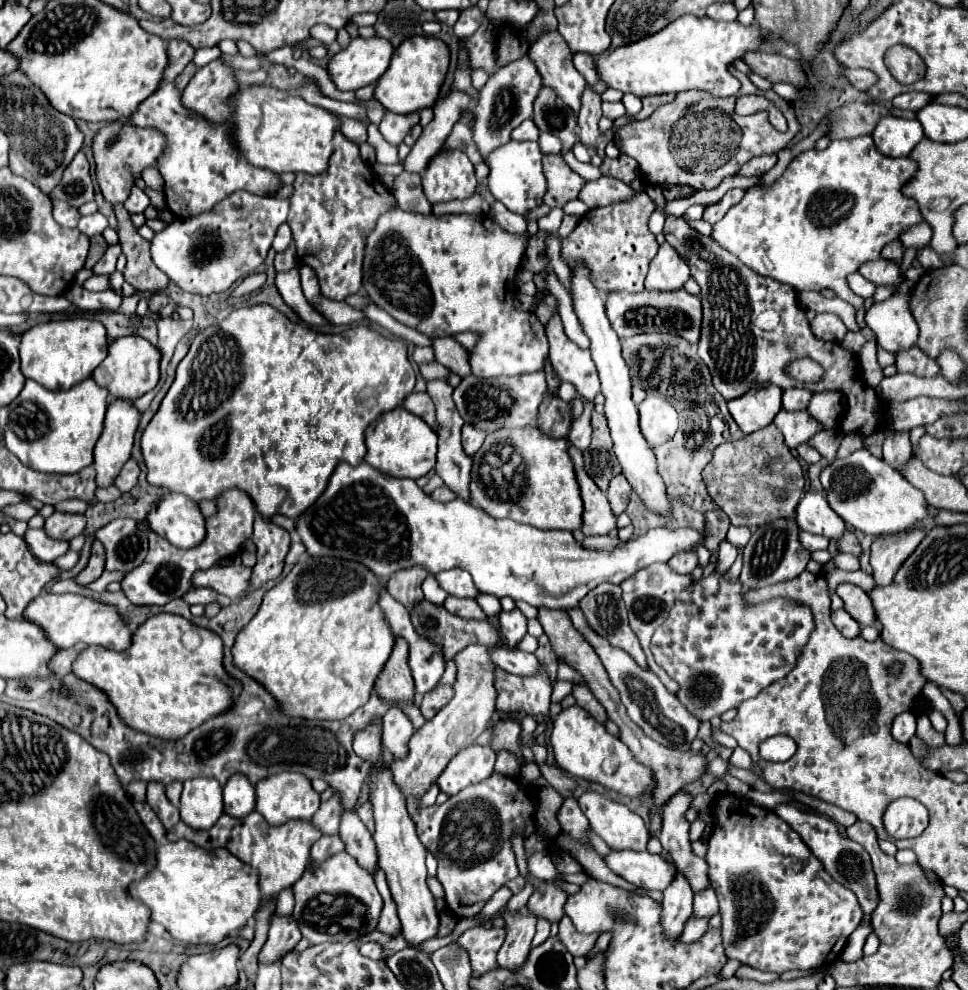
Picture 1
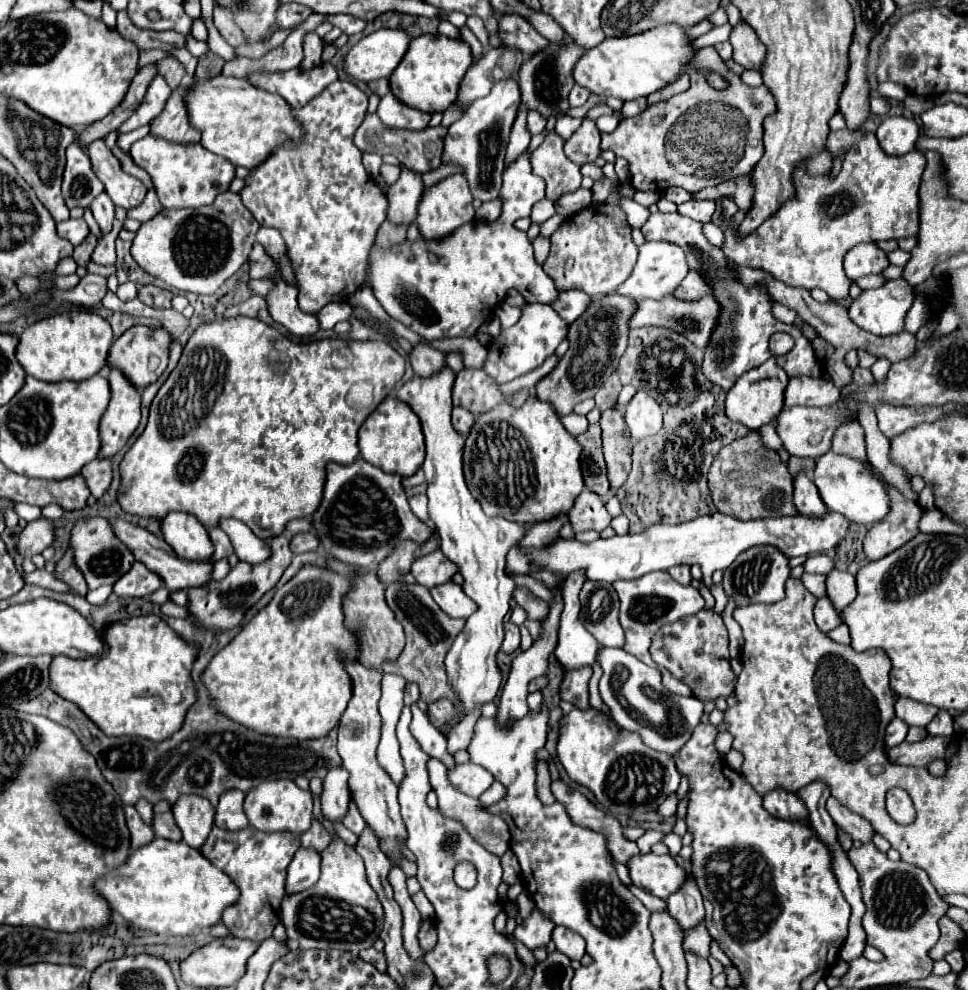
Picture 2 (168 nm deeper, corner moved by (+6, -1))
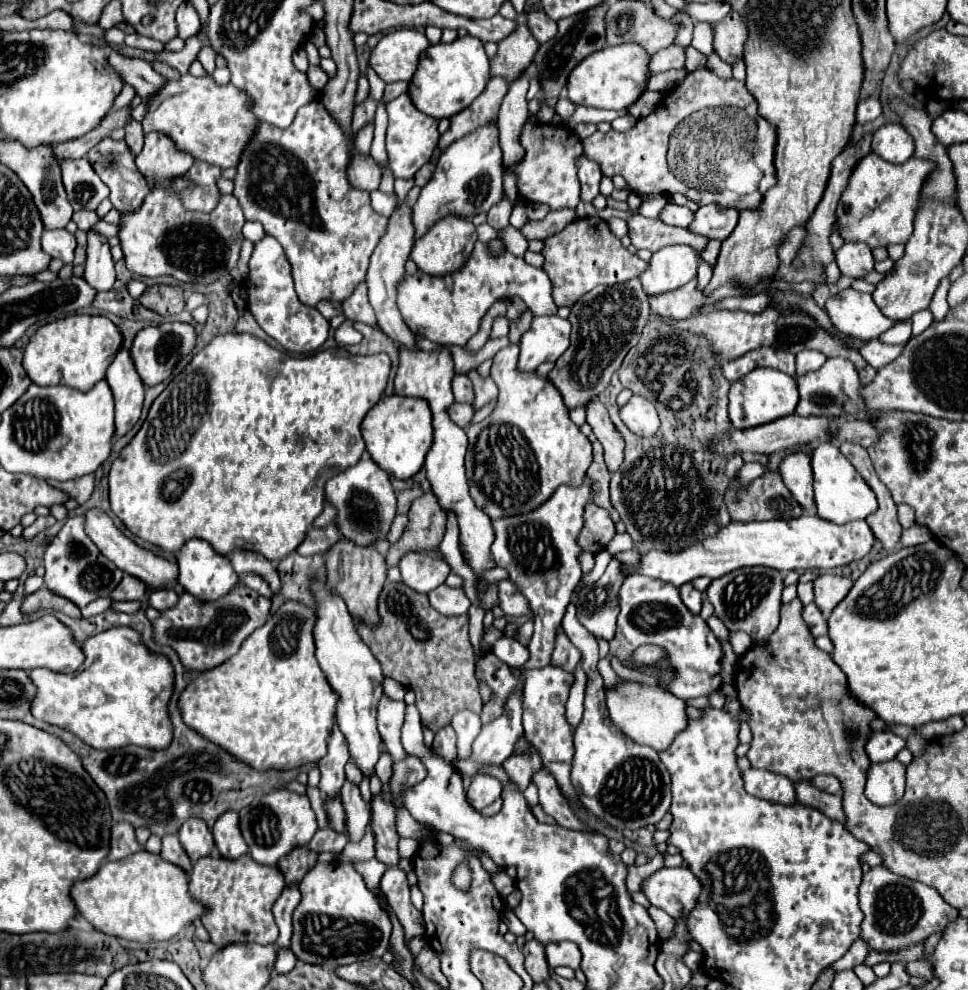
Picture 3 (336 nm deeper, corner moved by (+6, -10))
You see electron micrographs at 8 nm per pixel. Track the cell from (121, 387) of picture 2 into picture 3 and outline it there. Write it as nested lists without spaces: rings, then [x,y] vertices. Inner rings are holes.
[[[120,350],[106,372],[106,382],[112,388],[116,404],[116,432],[114,438],[122,438],[140,418],[144,402],[144,384],[130,360],[128,350]]]

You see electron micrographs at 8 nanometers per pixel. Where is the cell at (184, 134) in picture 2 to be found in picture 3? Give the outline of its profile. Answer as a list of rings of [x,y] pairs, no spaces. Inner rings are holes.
[[[164,132],[146,134],[144,148],[140,156],[136,156],[136,166],[148,182],[182,176],[190,170],[192,164],[194,158],[190,158],[190,154],[186,152],[180,152],[174,140],[170,140],[170,136],[166,136]]]

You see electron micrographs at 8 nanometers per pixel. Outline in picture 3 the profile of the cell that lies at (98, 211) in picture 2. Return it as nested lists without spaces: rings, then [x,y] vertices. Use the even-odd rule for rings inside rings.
[[[94,230],[88,232],[88,258],[82,277],[97,291],[108,291],[113,288],[115,282],[116,270],[108,238]]]

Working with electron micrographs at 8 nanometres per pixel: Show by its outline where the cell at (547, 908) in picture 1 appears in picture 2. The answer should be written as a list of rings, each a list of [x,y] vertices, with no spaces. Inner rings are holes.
[[[536,909],[534,913],[522,921],[516,931],[514,937],[524,943],[530,951],[538,949],[538,947],[546,947],[550,943],[550,933],[554,929],[554,923],[550,919],[544,919],[544,915],[540,915]]]

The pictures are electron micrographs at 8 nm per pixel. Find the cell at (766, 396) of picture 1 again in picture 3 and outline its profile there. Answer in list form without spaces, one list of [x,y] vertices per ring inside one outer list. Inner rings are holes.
[[[756,368],[754,372],[746,374],[742,380],[730,386],[728,398],[730,398],[728,418],[732,426],[736,430],[746,430],[792,414],[798,404],[798,390],[796,390],[796,380],[792,376],[782,374],[774,368]]]

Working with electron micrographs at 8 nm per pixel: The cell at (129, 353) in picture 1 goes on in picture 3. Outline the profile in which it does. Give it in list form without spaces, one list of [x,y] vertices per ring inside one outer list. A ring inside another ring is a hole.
[[[166,322],[160,326],[148,326],[140,330],[132,342],[130,356],[132,356],[134,368],[140,374],[144,386],[156,386],[162,380],[166,380],[172,368],[182,358],[182,354],[184,356],[190,354],[190,350],[194,348],[194,340],[196,340],[196,330],[190,324],[180,324],[180,322]]]

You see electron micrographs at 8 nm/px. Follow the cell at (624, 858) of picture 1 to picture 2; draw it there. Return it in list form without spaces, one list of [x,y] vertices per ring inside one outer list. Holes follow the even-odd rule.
[[[638,855],[628,863],[632,883],[660,899],[668,899],[688,879],[672,855]]]

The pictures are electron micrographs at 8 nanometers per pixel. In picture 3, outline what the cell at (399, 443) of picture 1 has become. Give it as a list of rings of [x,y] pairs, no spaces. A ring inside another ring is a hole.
[[[384,396],[364,418],[362,422],[362,438],[366,442],[366,450],[370,458],[390,476],[406,480],[414,476],[430,450],[430,408],[422,404],[422,400],[404,398],[404,396]]]

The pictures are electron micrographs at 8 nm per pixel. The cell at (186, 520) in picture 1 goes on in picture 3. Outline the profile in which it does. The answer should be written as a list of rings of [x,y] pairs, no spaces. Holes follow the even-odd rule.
[[[190,540],[178,550],[178,582],[186,592],[200,596],[200,600],[216,600],[224,596],[236,582],[238,576],[230,568],[226,556],[214,552],[206,540]]]

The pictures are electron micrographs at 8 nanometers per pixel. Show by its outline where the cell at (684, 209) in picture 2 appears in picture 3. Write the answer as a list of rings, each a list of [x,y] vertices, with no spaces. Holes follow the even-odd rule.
[[[668,204],[662,214],[660,214],[660,220],[666,222],[666,224],[672,224],[672,226],[682,226],[682,228],[688,228],[692,222],[694,222],[694,212],[686,206],[674,206],[674,204]]]

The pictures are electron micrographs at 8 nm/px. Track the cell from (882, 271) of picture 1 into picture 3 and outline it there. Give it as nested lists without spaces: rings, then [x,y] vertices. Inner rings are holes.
[[[846,242],[840,250],[836,250],[836,262],[840,272],[850,278],[864,278],[876,264],[872,250],[862,242]]]

